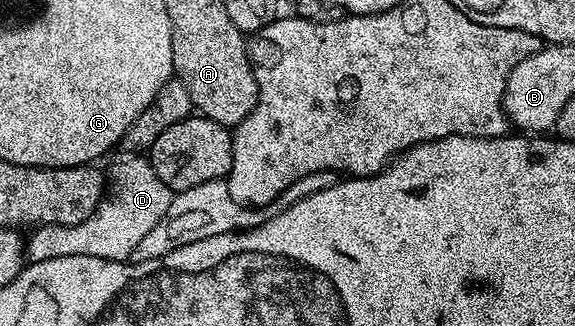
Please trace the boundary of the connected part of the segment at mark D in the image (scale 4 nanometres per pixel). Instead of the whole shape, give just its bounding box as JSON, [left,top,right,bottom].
[25,155,174,263]

